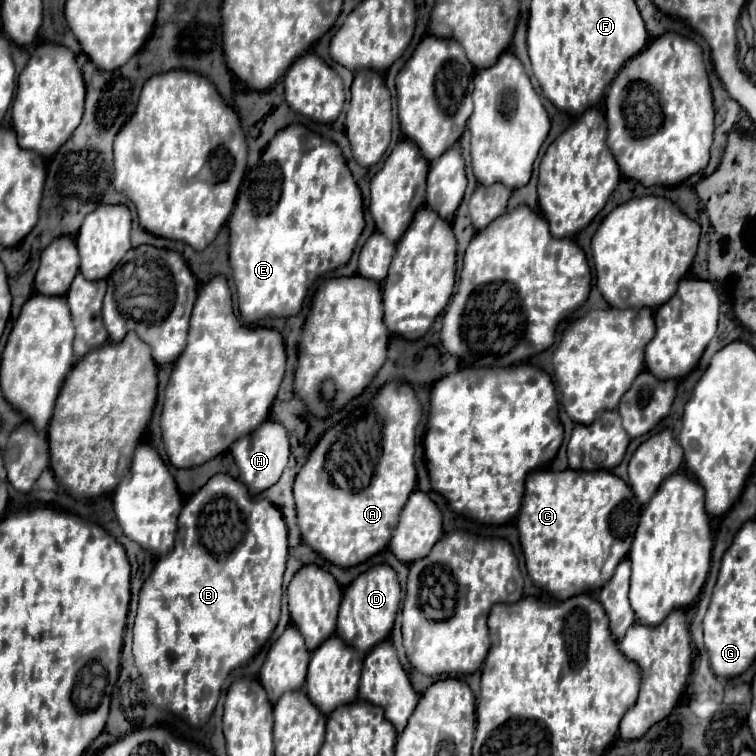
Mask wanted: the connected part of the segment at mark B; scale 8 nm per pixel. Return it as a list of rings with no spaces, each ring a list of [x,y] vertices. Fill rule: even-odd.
[[[217,474],[213,476],[197,494],[193,494],[187,504],[183,506],[183,512],[179,516],[179,532],[175,538],[175,548],[167,556],[161,556],[147,578],[147,582],[141,588],[139,594],[139,608],[135,616],[135,626],[133,626],[133,656],[135,656],[135,666],[141,674],[141,682],[145,688],[147,698],[151,700],[153,706],[167,708],[169,712],[185,718],[193,728],[201,728],[207,724],[209,716],[213,714],[217,700],[221,696],[221,688],[229,674],[235,668],[241,668],[249,664],[257,652],[263,648],[263,644],[271,638],[277,622],[279,622],[279,610],[281,610],[281,586],[283,586],[283,572],[287,562],[287,526],[283,524],[283,516],[279,516],[279,510],[263,498],[253,498],[249,496],[245,484],[237,482],[235,478],[227,474]]]

